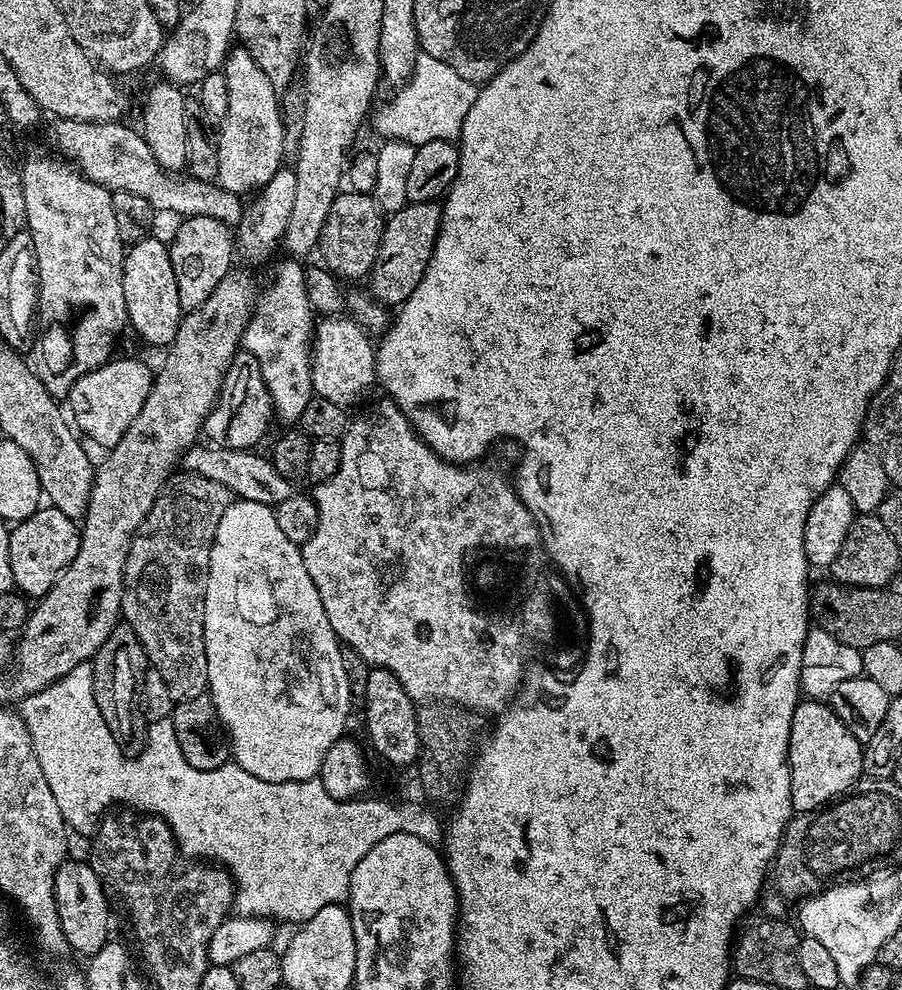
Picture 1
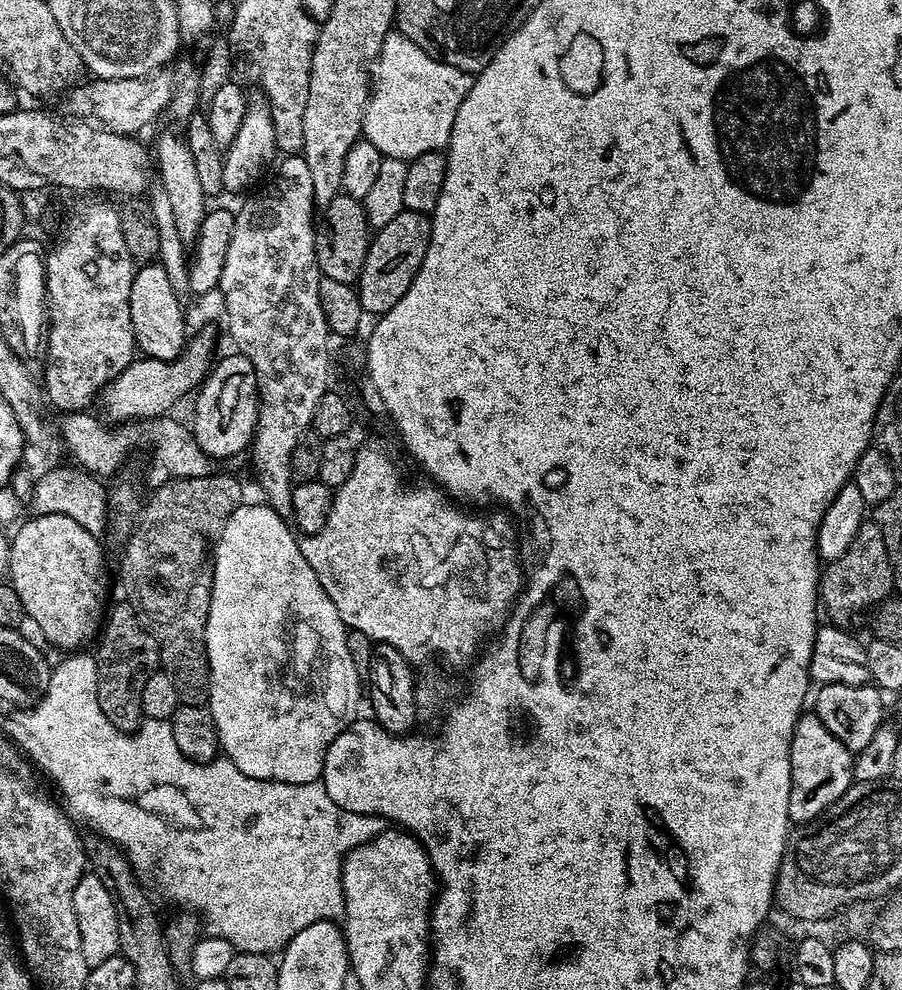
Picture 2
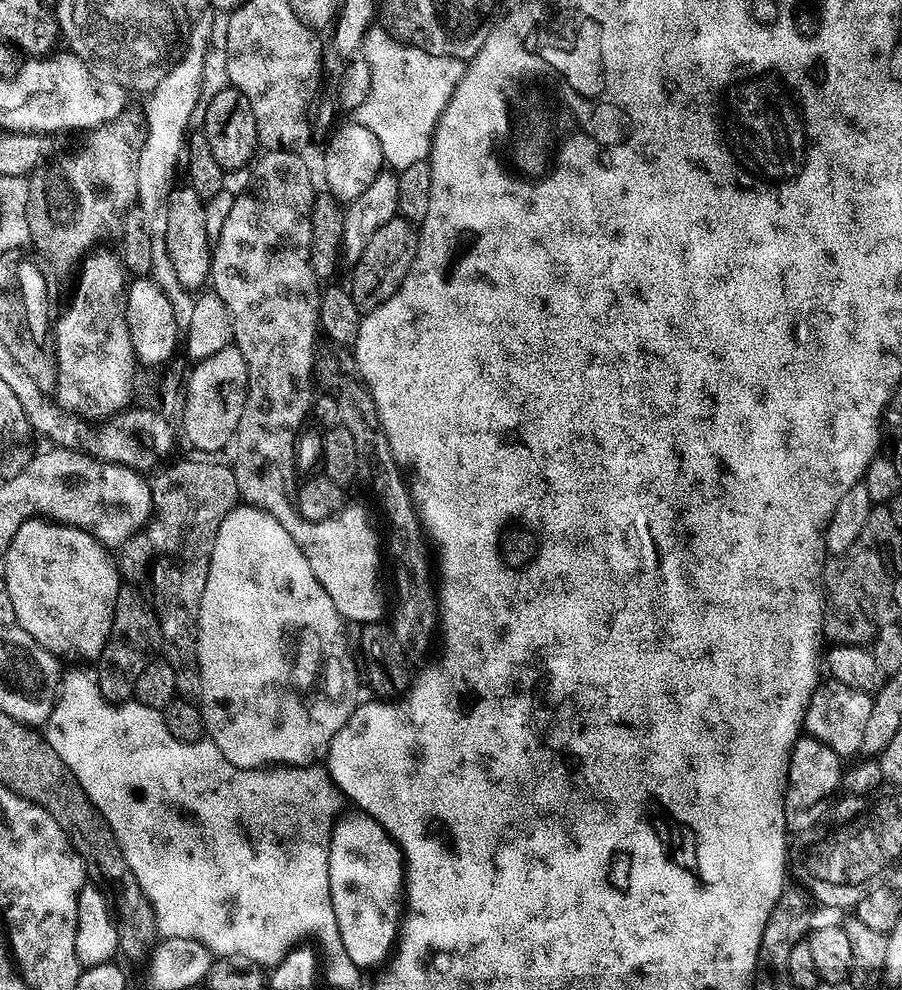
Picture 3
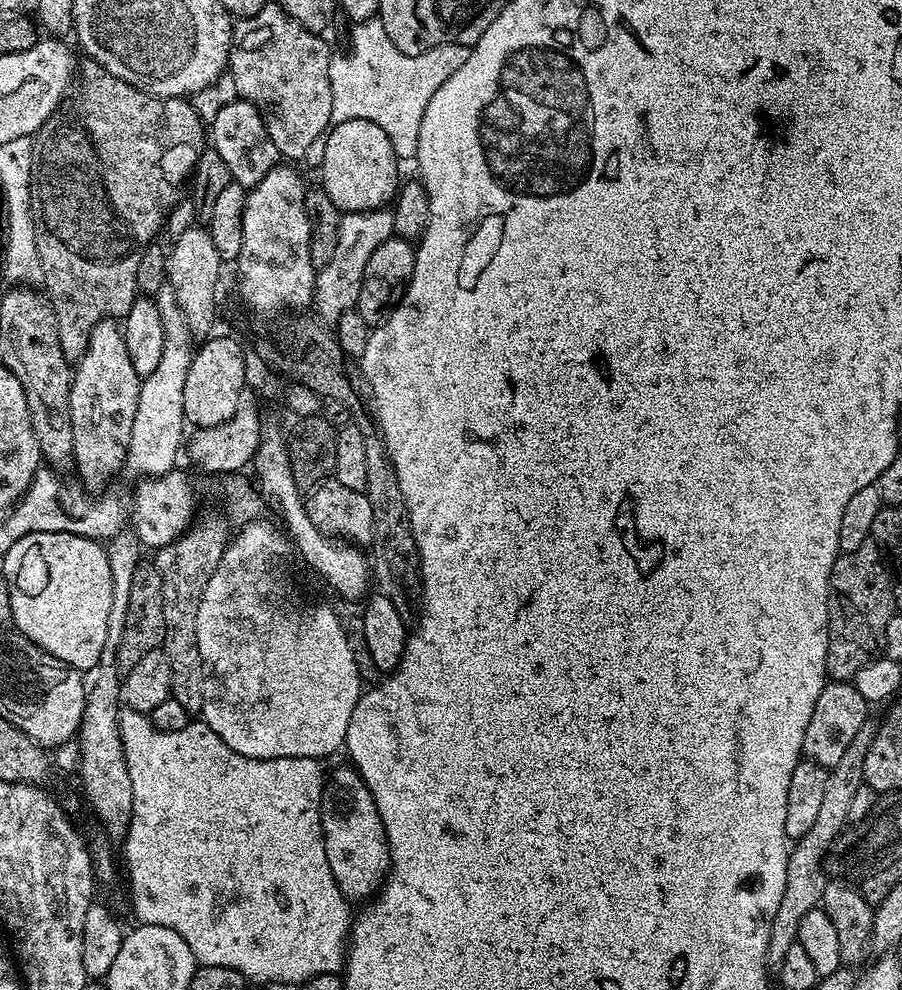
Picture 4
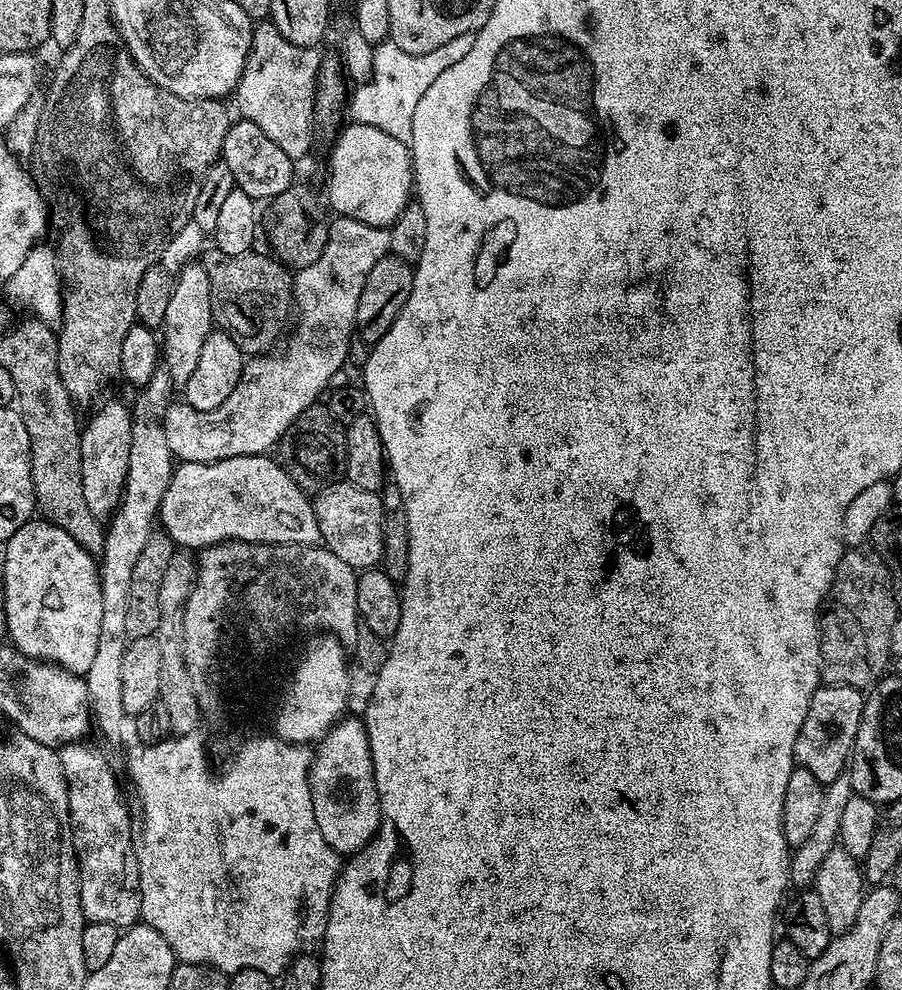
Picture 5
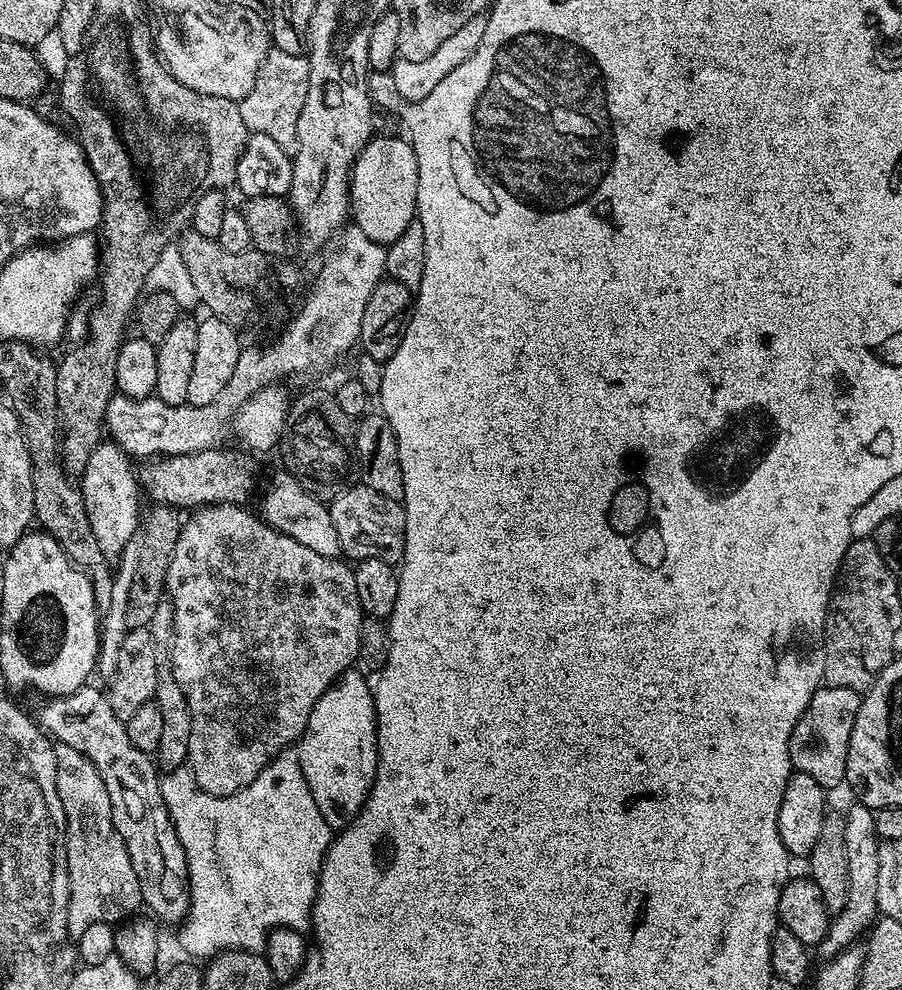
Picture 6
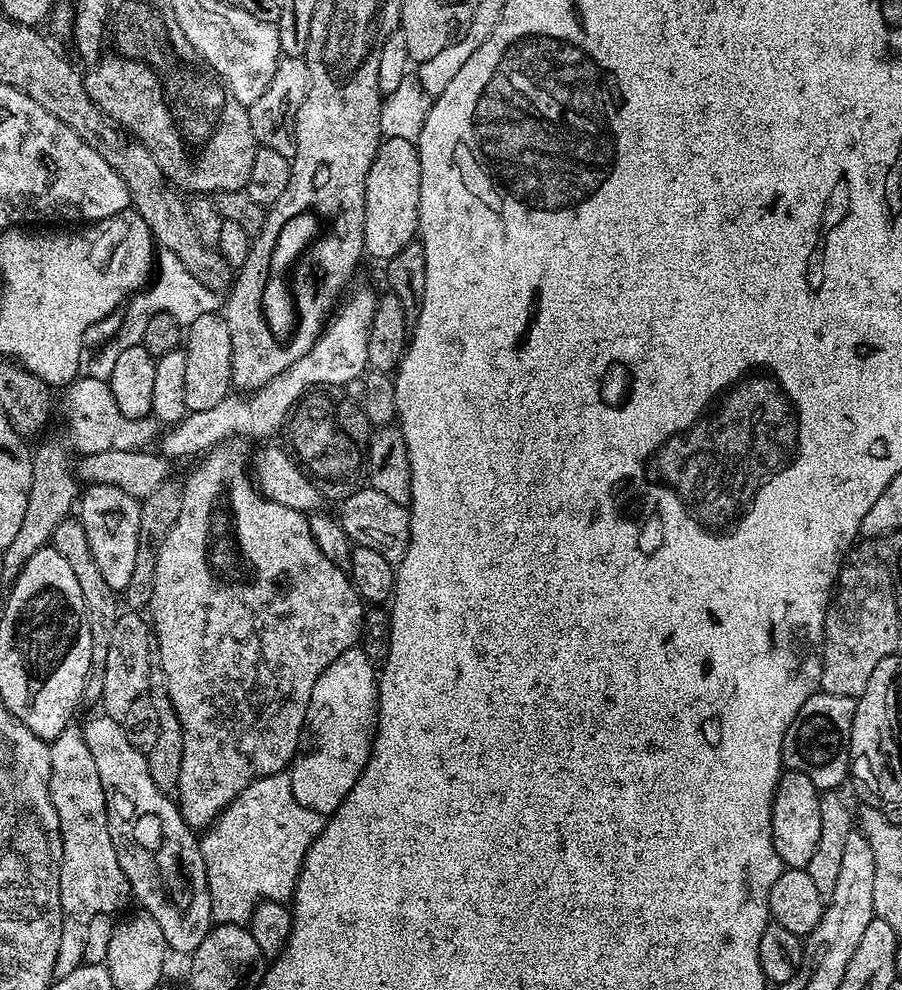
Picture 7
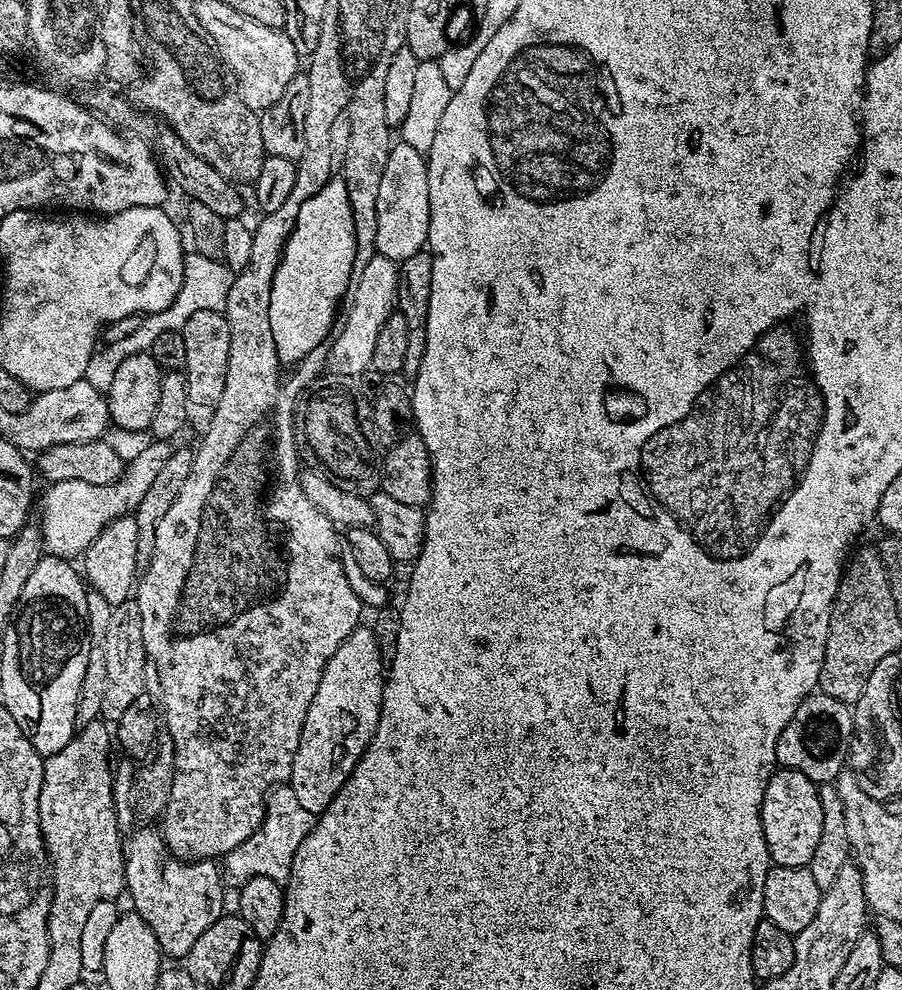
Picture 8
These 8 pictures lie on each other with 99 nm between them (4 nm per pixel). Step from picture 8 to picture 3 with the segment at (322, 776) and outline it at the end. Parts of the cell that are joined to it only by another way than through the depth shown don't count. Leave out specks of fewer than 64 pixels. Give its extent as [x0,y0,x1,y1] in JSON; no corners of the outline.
[328,814,404,970]

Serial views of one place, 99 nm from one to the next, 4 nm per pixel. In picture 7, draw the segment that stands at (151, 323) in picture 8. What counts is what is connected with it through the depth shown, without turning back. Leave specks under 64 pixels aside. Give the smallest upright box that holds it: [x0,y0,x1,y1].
[86,248,222,381]

